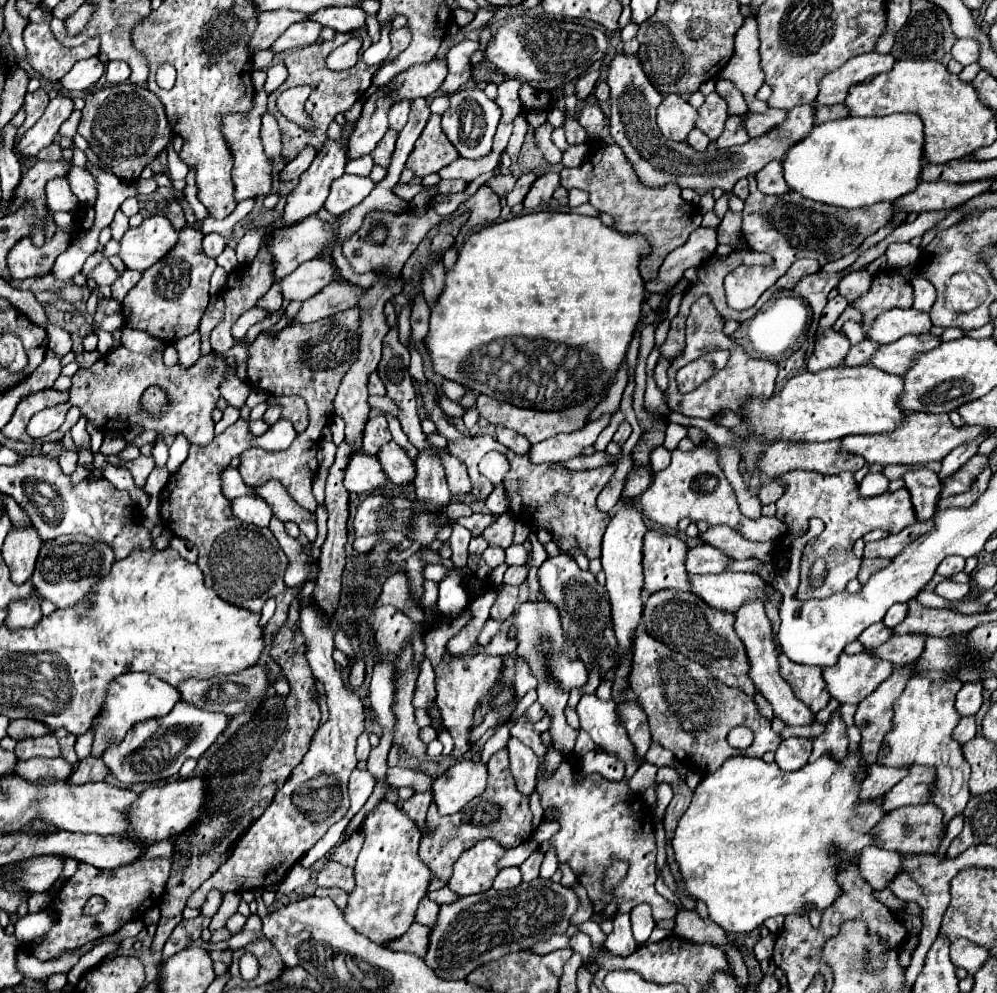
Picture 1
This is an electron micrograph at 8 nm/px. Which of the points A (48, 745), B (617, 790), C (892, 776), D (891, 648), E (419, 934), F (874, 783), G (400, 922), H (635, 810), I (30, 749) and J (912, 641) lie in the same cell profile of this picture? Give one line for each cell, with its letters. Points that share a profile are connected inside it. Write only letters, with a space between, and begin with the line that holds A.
A I
B H
C F
D J
E
G

